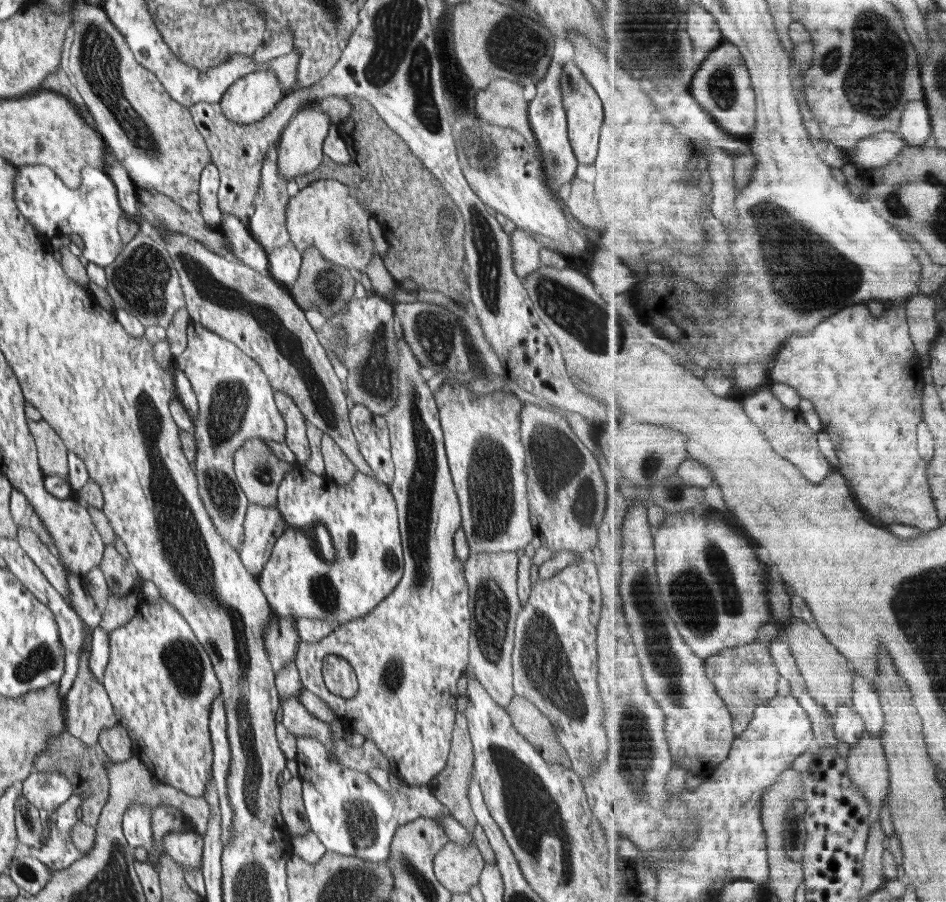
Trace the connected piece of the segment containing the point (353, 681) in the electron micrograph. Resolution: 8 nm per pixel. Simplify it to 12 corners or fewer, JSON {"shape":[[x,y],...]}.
{"shape":[[326,655],[326,688],[350,698],[359,684],[353,668],[338,655]]}

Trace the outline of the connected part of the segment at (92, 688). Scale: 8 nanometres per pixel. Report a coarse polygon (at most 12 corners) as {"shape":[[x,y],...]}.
{"shape":[[92,633],[64,697],[66,732],[94,746],[117,724],[111,700],[90,671]]}

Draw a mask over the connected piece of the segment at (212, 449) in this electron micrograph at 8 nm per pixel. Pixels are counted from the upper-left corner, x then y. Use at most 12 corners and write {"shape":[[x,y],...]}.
{"shape":[[190,320],[174,362],[198,402],[198,494],[238,551],[251,438],[286,442],[256,360]]}

